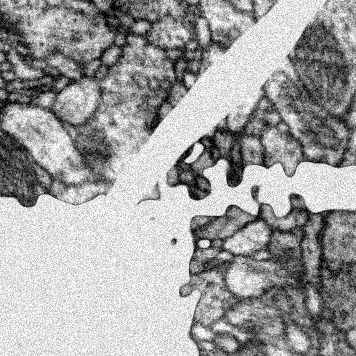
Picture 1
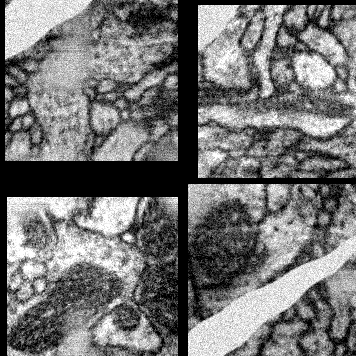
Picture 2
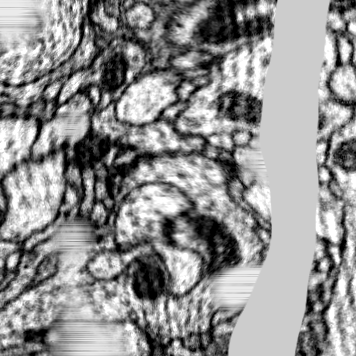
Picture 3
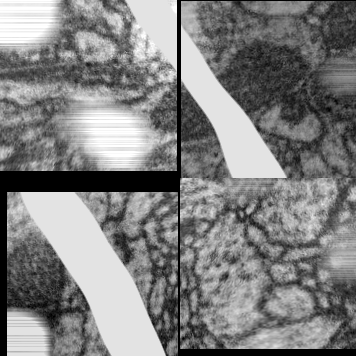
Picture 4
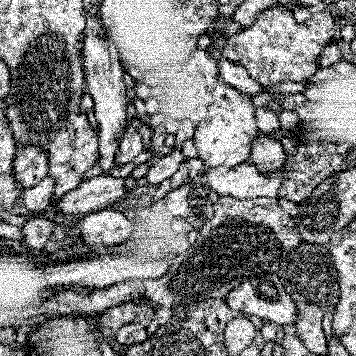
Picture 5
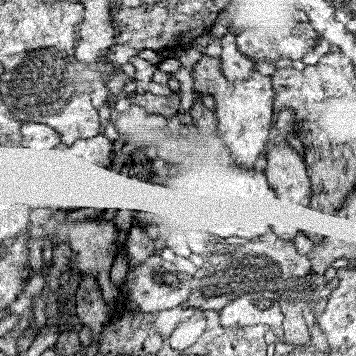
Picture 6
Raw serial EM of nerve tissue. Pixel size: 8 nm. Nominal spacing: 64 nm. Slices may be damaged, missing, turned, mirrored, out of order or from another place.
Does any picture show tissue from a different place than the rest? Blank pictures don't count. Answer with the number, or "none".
3

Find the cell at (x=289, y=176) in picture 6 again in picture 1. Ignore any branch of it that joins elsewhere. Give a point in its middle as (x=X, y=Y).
(x=77, y=102)

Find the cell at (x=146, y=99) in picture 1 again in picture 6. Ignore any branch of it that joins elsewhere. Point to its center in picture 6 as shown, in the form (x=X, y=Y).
(x=243, y=115)

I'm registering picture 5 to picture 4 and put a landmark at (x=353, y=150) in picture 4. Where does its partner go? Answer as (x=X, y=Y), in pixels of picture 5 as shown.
(x=334, y=340)

